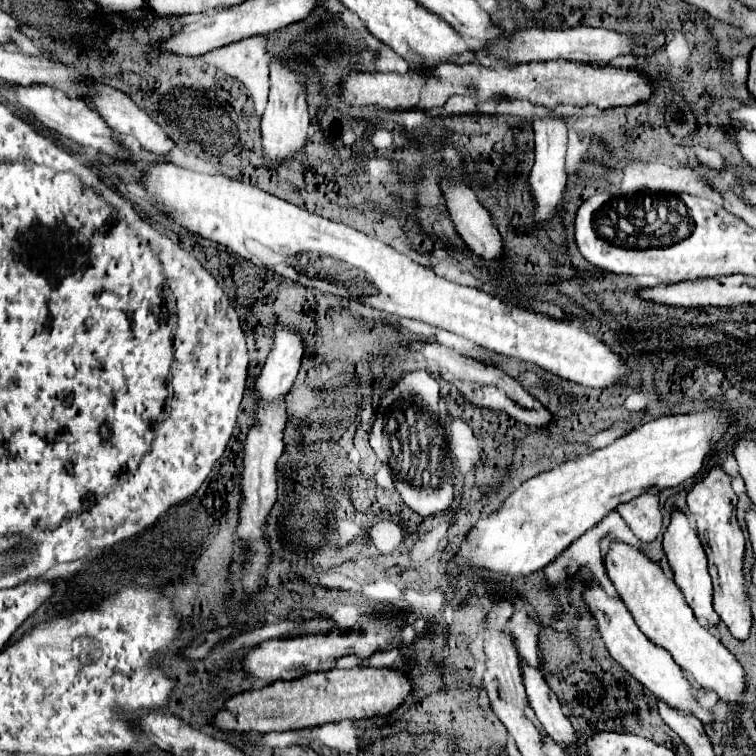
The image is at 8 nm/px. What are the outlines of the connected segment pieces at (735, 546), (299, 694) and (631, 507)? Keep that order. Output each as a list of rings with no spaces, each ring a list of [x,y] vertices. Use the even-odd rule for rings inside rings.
[[[715,466],[707,474],[707,478],[697,482],[693,490],[687,494],[687,508],[697,522],[699,540],[709,562],[709,574],[713,578],[713,608],[737,640],[747,640],[753,626],[753,614],[743,574],[745,536],[735,518],[735,506],[737,506],[737,494],[731,488],[731,478],[719,466]]]
[[[355,666],[351,670],[333,668],[329,672],[305,674],[289,682],[273,682],[261,690],[249,690],[237,694],[225,702],[225,708],[215,716],[215,726],[221,730],[239,732],[285,732],[301,730],[327,722],[339,722],[343,718],[363,720],[363,718],[383,718],[405,704],[407,696],[413,692],[413,682],[409,672],[399,668],[369,668]]]
[[[655,490],[617,506],[617,512],[627,520],[627,524],[641,542],[653,542],[661,532],[663,514],[659,506],[659,494]]]

